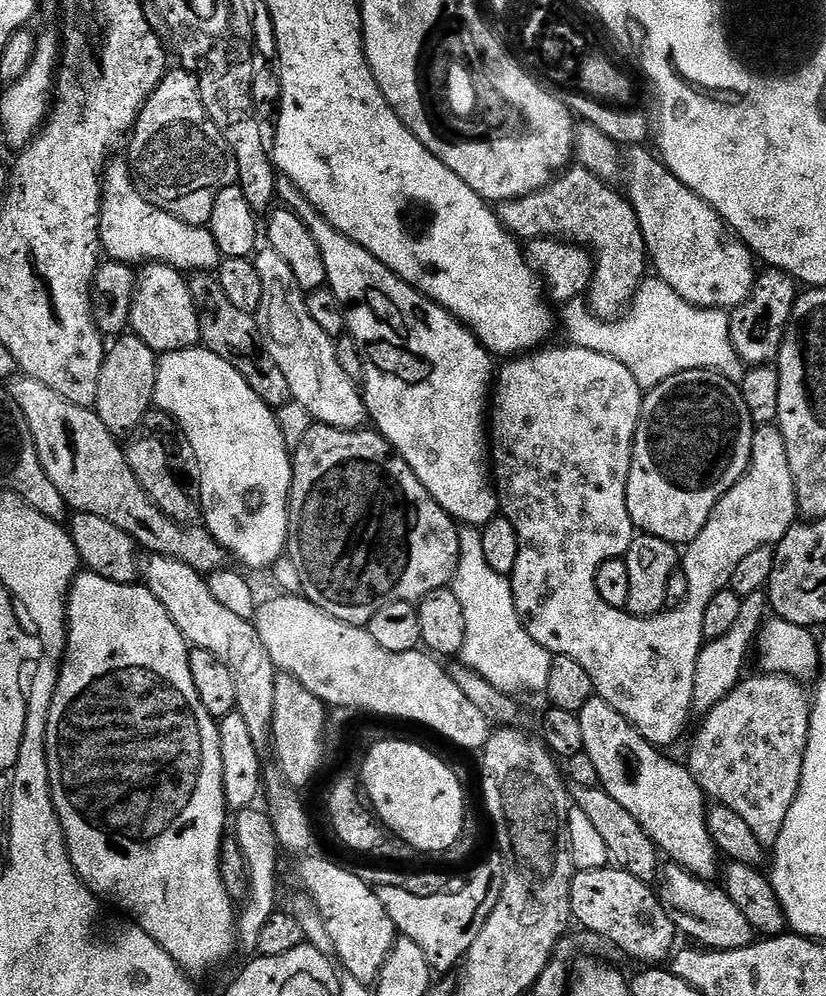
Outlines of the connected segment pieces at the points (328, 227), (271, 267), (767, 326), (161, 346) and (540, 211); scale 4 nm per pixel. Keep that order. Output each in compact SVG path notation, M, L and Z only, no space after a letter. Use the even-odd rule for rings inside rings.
M280 176L277 179L275 199L283 207L289 208L308 227L318 250L322 250L328 275L327 287L338 288L338 293L344 290L342 294L358 296L362 292L360 288L366 288L368 282L390 282L396 277L385 264L378 262L378 258L371 256L365 248L358 246L350 238L346 238L333 224L329 224L316 211L316 207L296 189L294 182L288 176Z
M267 246L255 253L254 263L258 278L262 278L262 302L255 307L254 315L264 339L263 351L267 359L273 360L278 370L286 374L289 397L306 406L313 421L335 428L363 429L364 419L367 421L370 416L365 397L362 392L360 397L357 381L351 380L346 370L338 366L333 337L324 333L322 326L310 318L308 301L294 278L294 270L290 270L285 260Z
M764 270L757 275L756 285L752 288L752 295L747 304L739 310L731 313L728 325L730 326L730 338L736 353L743 358L748 366L768 366L772 359L780 356L780 346L784 343L784 329L787 328L792 318L792 307L798 295L797 281L787 272L779 270Z
M148 262L141 268L136 278L136 288L130 307L127 309L131 331L158 354L199 345L201 343L200 316L195 306L191 302L185 303L184 314L176 306L175 294L184 296L188 293L187 281L180 278L181 269L159 262Z
M572 167L561 171L552 183L528 196L503 201L498 208L500 222L513 237L524 236L525 241L537 238L567 238L572 242L592 240L596 252L586 303L599 320L619 320L628 312L646 277L644 264L646 268L650 257L644 246L644 235L636 211L627 198L621 193L619 196L611 183L604 183L590 170Z

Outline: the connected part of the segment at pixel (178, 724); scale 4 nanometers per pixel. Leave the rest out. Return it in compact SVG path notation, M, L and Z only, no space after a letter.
M84 570L76 576L72 581L71 591L66 597L66 645L65 653L62 657L60 666L60 677L56 683L54 694L47 701L48 717L44 725L44 745L42 751L46 761L46 777L52 783L52 804L56 816L60 820L60 829L64 831L64 843L68 846L68 856L72 860L72 866L76 869L81 880L84 881L86 887L93 892L101 901L113 900L116 904L121 904L124 908L129 908L132 911L132 916L140 931L150 934L150 938L159 947L165 950L176 959L176 963L180 965L183 971L189 974L200 972L203 968L208 968L211 964L216 964L219 960L224 960L232 952L232 928L234 932L234 916L232 920L232 900L228 897L228 888L224 885L224 876L220 873L220 843L224 840L224 812L226 813L226 805L224 803L224 788L208 788L208 720L211 714L206 710L206 706L202 706L202 702L198 698L198 690L194 690L194 678L190 674L190 662L188 661L188 653L190 645L184 636L178 630L178 626L174 626L174 622L170 618L170 614L166 614L166 606L162 606L162 602L158 602L158 598L154 598L154 594L143 583L135 582L123 584L122 582L111 581L110 578L99 576L97 573L89 570Z

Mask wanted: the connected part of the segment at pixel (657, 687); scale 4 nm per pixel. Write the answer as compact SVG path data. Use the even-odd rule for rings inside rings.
M544 346L539 350L528 350L523 354L517 355L515 358L509 359L505 363L508 365L501 372L499 369L498 383L494 388L496 425L493 423L490 428L490 460L494 465L495 487L497 484L504 491L504 508L508 511L505 512L507 519L511 520L512 525L515 526L516 533L520 539L518 562L514 566L510 577L516 609L520 615L521 622L524 623L524 628L530 634L530 638L534 638L534 642L541 644L553 656L569 656L578 662L582 662L586 674L590 674L592 679L595 695L602 697L606 702L610 702L610 706L614 706L614 710L618 710L618 714L622 714L627 718L648 741L657 746L672 744L683 734L684 727L688 724L688 715L693 715L694 712L692 702L694 698L694 676L698 666L700 649L706 643L704 631L702 630L702 618L706 618L706 606L710 606L713 598L731 585L734 570L738 570L742 558L746 558L746 554L754 554L754 550L779 544L785 534L792 529L793 524L797 523L798 505L796 503L796 487L794 486L794 478L792 477L790 462L786 454L784 437L779 434L773 434L772 437L760 437L760 434L753 435L752 461L748 464L747 472L717 502L716 507L709 511L707 519L703 521L702 526L704 526L705 536L704 556L709 560L709 564L708 568L701 570L700 580L693 579L691 581L688 599L683 605L683 608L685 607L684 612L665 610L658 616L649 616L647 618L633 616L631 612L610 606L604 601L602 594L598 594L596 575L600 567L607 560L623 557L627 553L628 547L632 544L634 525L632 522L632 508L628 498L628 479L632 469L632 451L636 445L636 431L640 425L640 415L644 409L645 393L638 386L638 382L634 382L634 374L630 374L630 370L626 370L626 366L622 366L622 362L618 362L606 354L594 354L594 350L582 350L581 348L573 348L571 346L563 346L564 348L548 347Z

